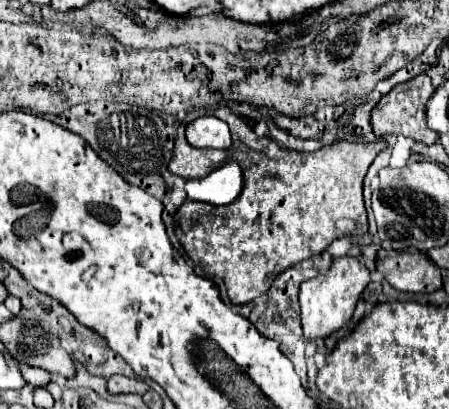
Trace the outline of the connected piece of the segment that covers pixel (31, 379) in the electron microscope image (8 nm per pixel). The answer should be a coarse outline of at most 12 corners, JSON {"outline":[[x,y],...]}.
{"outline":[[20,364],[24,380],[32,386],[46,386],[52,374]]}

